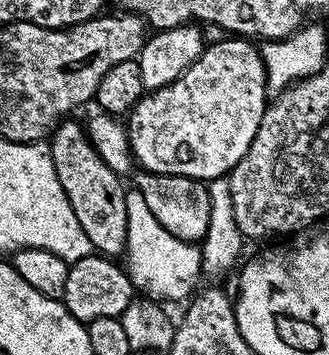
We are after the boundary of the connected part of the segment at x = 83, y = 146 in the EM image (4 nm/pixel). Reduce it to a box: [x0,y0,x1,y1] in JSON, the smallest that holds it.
[50,119,128,259]

